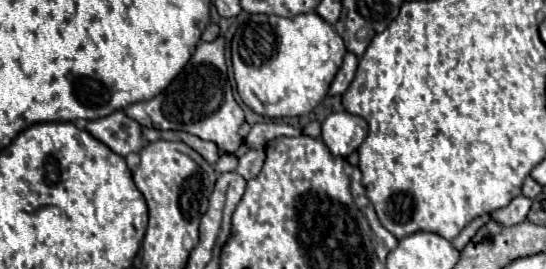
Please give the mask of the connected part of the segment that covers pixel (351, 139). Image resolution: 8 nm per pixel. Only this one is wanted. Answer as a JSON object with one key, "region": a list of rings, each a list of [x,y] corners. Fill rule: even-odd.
{"region":[[[348,112],[330,114],[322,122],[322,140],[330,154],[348,158],[352,152],[360,148],[368,134],[368,124],[360,116],[352,116]]]}

